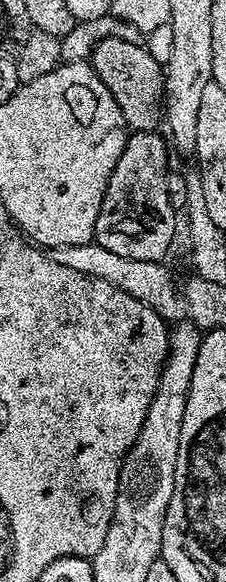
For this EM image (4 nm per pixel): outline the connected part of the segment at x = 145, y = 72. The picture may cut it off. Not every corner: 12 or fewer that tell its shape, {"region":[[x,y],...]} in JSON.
{"region":[[105,37],[93,69],[126,126],[159,125],[163,65],[146,46]]}

